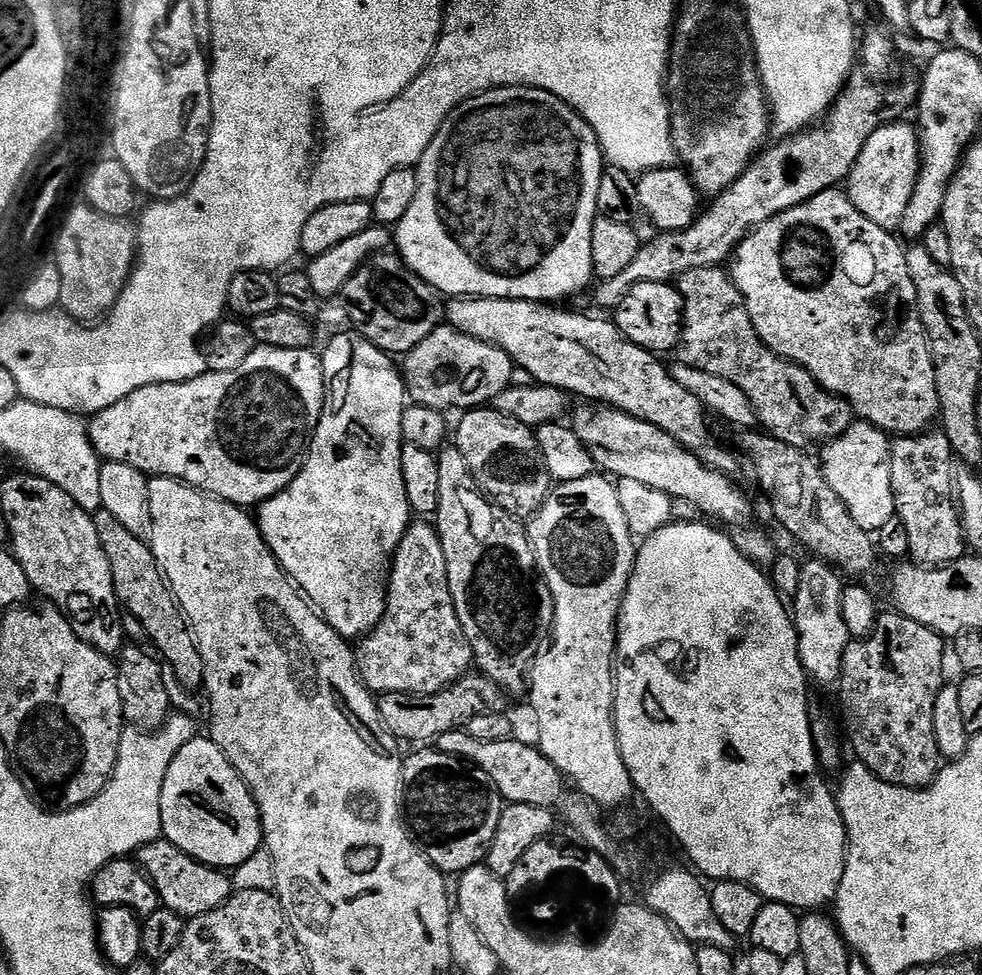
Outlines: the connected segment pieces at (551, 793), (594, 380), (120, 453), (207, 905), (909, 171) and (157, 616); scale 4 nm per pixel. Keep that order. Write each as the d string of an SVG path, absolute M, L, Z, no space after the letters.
M461 730L442 734L434 741L434 747L437 752L458 756L461 760L486 770L500 795L509 804L526 802L530 806L555 809L556 803L564 796L566 780L556 769L554 762L542 755L539 747L532 745L531 748L530 745L523 744L519 738L502 742L478 742L478 738L471 736L467 730Z
M461 296L452 298L446 304L446 320L451 327L457 328L470 338L478 338L487 344L498 346L517 369L529 372L535 383L546 388L561 388L584 402L595 402L609 408L617 408L627 416L650 422L666 430L684 448L689 448L695 456L710 468L725 474L735 473L737 453L723 448L716 441L714 433L708 429L709 417L706 409L690 390L678 386L671 371L659 355L648 352L642 346L630 342L617 330L611 319L599 320L596 316L583 316L580 312L563 312L563 307L549 306L534 300L511 300L510 298L490 298L489 296Z
M261 344L252 351L250 358L246 358L246 362L242 362L242 366L238 366L238 370L226 370L225 372L206 370L193 380L142 386L138 390L134 390L134 394L114 402L114 406L106 406L101 412L95 413L91 417L88 433L92 444L105 461L129 464L149 477L169 476L172 480L183 480L191 488L206 492L208 495L216 497L217 500L226 500L229 504L235 504L237 508L248 510L251 509L251 504L259 506L272 496L277 496L282 490L286 490L290 486L290 482L294 482L294 478L302 470L304 459L308 457L308 445L312 443L312 436L320 424L320 415L326 407L326 373L323 359L317 353L315 356L314 353L312 348L278 350L274 346Z
M163 838L142 846L138 853L138 863L156 887L161 905L185 918L205 916L218 910L218 906L226 903L234 891L232 876L227 871L198 862L190 854L178 850L174 842Z
M889 122L874 130L846 181L846 191L857 210L870 222L889 230L899 229L920 174L920 138L913 125L911 128L904 123Z
M101 510L95 513L94 519L98 538L102 538L102 550L106 550L106 558L110 558L116 596L127 615L131 619L133 616L144 627L145 634L156 643L155 651L162 657L170 672L172 667L172 672L180 679L182 687L203 689L204 663L200 647L196 645L196 637L184 613L180 611L162 569L156 564L151 547L141 537L126 530L126 526L122 526L122 522L114 518L114 514Z

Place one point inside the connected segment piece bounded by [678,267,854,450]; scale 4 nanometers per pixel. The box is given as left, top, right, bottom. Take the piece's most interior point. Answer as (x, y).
(719, 336)

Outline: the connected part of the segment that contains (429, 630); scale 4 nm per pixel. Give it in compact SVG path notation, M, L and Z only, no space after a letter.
M409 523L392 560L392 576L388 580L388 605L384 616L378 626L363 637L359 644L355 649L356 670L364 685L374 694L405 692L411 696L429 696L448 688L454 681L461 680L473 667L472 647L462 630L462 622L458 622L458 614L450 594L446 554L442 552L440 536L431 523Z

